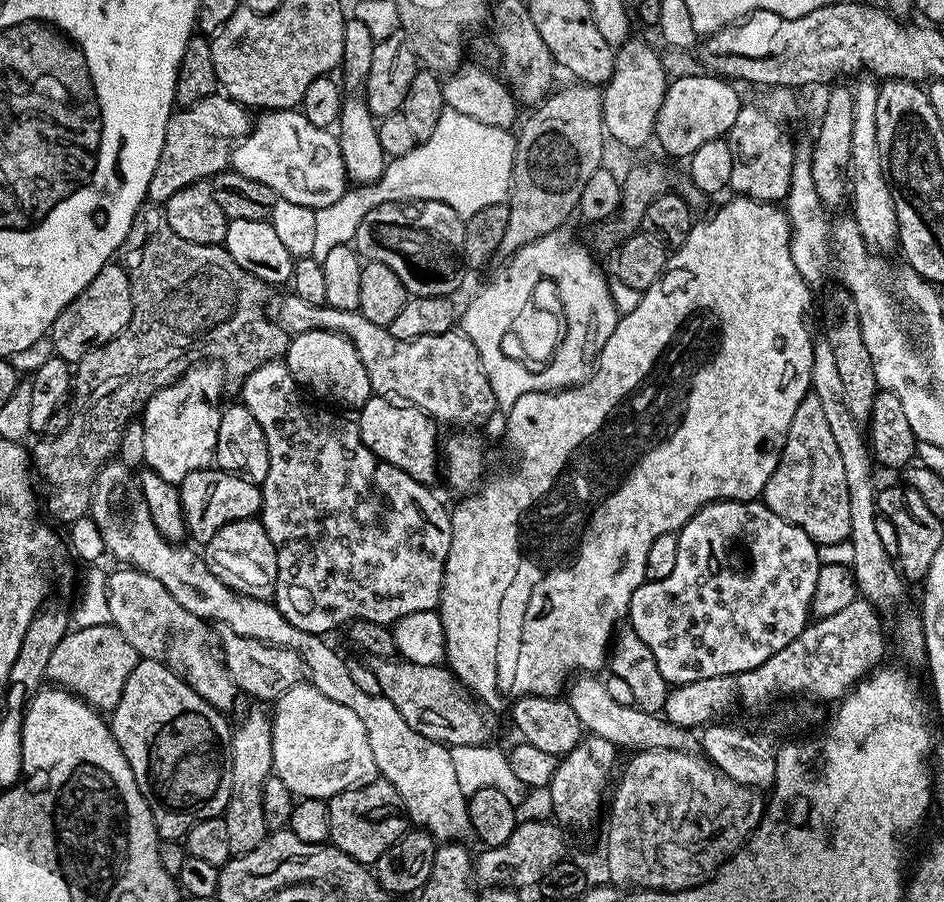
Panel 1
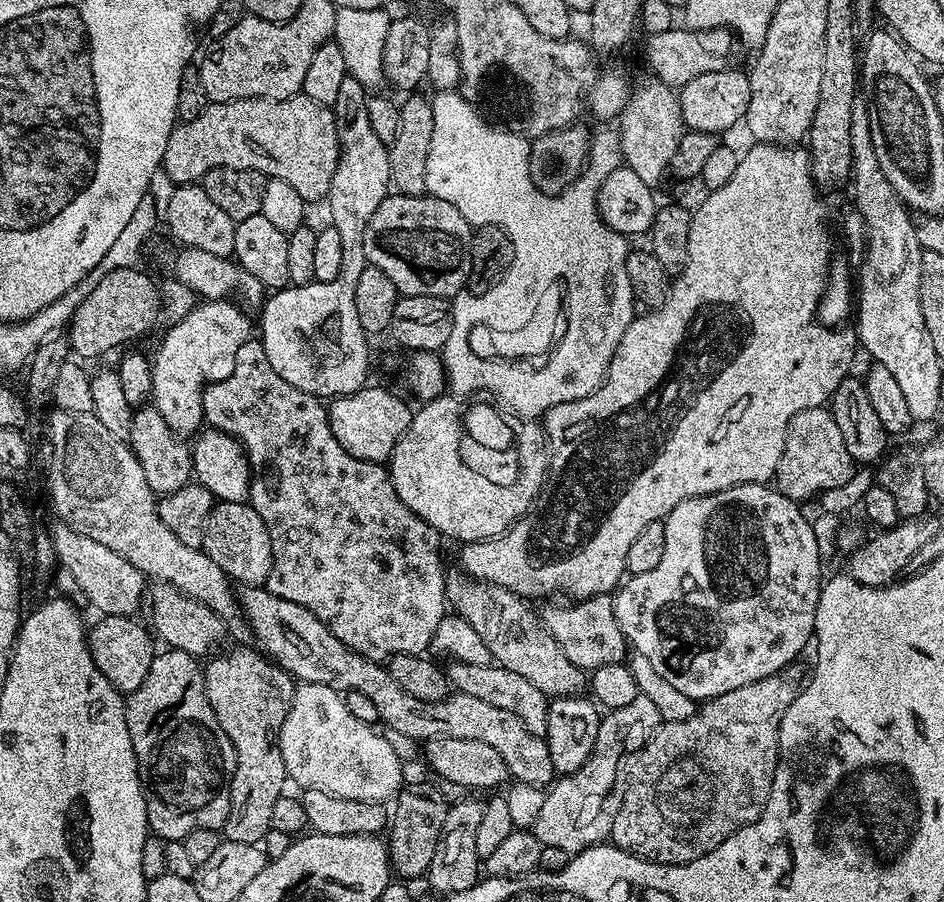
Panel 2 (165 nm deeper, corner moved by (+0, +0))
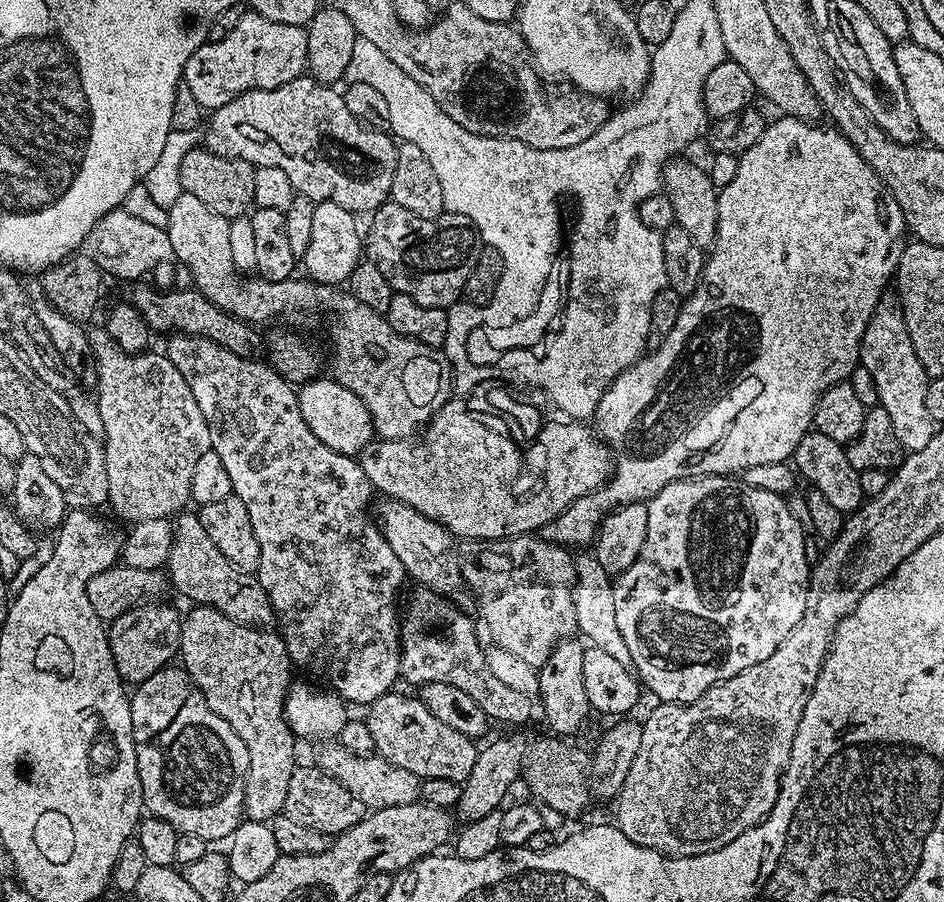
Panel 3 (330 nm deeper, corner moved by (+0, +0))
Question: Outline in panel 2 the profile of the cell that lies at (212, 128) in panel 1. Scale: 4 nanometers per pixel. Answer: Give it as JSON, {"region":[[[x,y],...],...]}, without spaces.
{"region":[[[297,94],[286,98],[285,100],[231,100],[225,104],[209,103],[208,107],[202,110],[202,114],[198,114],[198,118],[186,120],[177,123],[172,129],[170,138],[166,142],[166,150],[164,151],[164,163],[162,172],[168,176],[173,185],[195,184],[203,181],[204,175],[215,168],[253,168],[259,172],[263,172],[265,176],[274,180],[285,180],[290,182],[290,186],[294,186],[294,190],[298,190],[298,194],[302,194],[302,198],[306,202],[312,200],[323,201],[328,195],[330,186],[334,182],[334,170],[338,170],[338,162],[340,161],[340,143],[338,142],[338,130],[336,129],[336,113],[327,104],[319,104],[314,102],[314,98],[303,94]]]}

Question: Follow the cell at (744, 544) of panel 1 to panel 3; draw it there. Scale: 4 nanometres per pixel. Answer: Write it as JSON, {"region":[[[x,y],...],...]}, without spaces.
{"region":[[[693,476],[691,480],[675,480],[667,484],[658,494],[647,501],[646,542],[642,546],[642,554],[630,566],[630,570],[619,573],[615,577],[614,618],[618,618],[618,630],[622,630],[622,638],[626,638],[626,646],[630,646],[634,661],[634,672],[641,685],[648,688],[657,697],[657,701],[665,704],[692,704],[710,686],[722,682],[726,678],[734,678],[734,674],[742,674],[742,670],[750,670],[750,666],[758,666],[758,662],[766,662],[786,638],[790,638],[790,630],[802,622],[802,614],[806,614],[806,598],[808,597],[808,577],[810,575],[810,559],[806,537],[798,519],[794,518],[789,508],[789,501],[783,495],[771,493],[769,490],[755,489],[744,485],[739,478],[722,476]]]}

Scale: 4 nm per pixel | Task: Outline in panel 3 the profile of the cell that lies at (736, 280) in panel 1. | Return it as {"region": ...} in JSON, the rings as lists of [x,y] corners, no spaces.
{"region":[[[781,115],[778,119],[765,127],[762,138],[758,138],[758,142],[754,142],[754,146],[750,146],[750,150],[741,152],[738,157],[738,174],[734,174],[734,179],[731,180],[727,186],[719,189],[718,192],[718,226],[716,227],[716,241],[712,243],[710,251],[707,253],[704,261],[704,273],[700,276],[698,286],[694,291],[686,297],[681,306],[681,312],[678,314],[678,320],[674,324],[674,328],[663,335],[663,340],[658,349],[649,351],[647,354],[641,355],[640,359],[627,368],[622,374],[618,374],[614,378],[614,382],[602,394],[602,398],[598,402],[594,413],[594,431],[605,444],[614,449],[614,471],[607,484],[596,488],[592,492],[588,492],[582,498],[578,498],[570,505],[569,508],[556,517],[551,524],[545,524],[542,529],[543,539],[553,541],[561,546],[573,546],[572,544],[588,544],[591,545],[596,539],[596,533],[600,527],[600,523],[604,520],[609,512],[615,512],[617,508],[625,506],[640,506],[652,499],[658,494],[658,490],[662,490],[670,482],[675,480],[691,480],[693,476],[722,476],[725,478],[731,477],[733,474],[742,473],[748,467],[761,466],[767,463],[785,463],[795,453],[796,447],[802,442],[802,438],[807,436],[810,429],[813,427],[812,415],[816,412],[816,404],[820,401],[820,396],[828,388],[832,388],[835,384],[847,381],[852,373],[860,363],[860,341],[863,338],[864,331],[873,320],[878,309],[881,307],[880,295],[884,292],[884,287],[889,287],[890,281],[893,279],[896,271],[896,263],[902,254],[904,245],[906,243],[906,225],[902,210],[898,208],[898,204],[891,197],[890,190],[882,182],[882,178],[878,178],[878,174],[871,168],[867,162],[862,158],[862,154],[858,154],[858,150],[854,150],[854,146],[850,146],[850,142],[837,132],[835,127],[827,126],[828,128],[819,128],[820,124],[816,122],[809,122],[807,120],[800,120],[798,117]]]}

